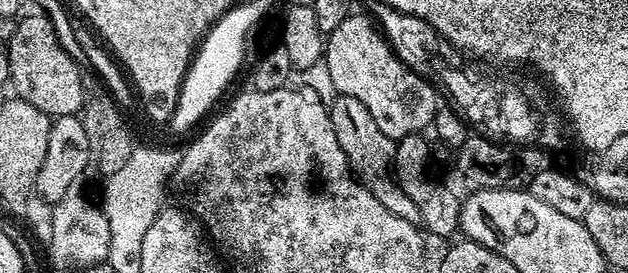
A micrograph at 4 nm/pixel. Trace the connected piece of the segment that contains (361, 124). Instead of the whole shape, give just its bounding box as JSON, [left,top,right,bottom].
[328,96,420,225]

